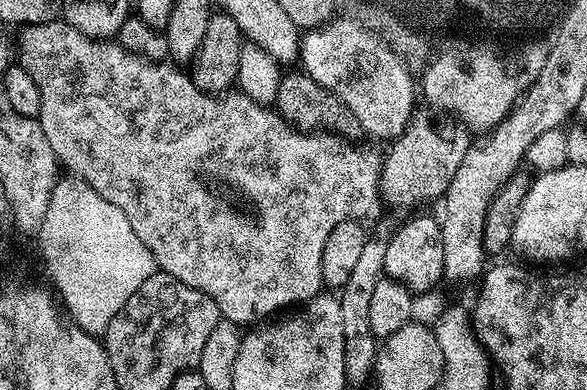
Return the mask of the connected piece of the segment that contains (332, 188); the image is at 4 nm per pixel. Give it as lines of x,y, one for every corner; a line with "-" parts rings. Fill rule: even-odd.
63,20
44,22
40,26
26,26
19,34
18,62
26,68
26,72
30,72
30,76
34,76
38,83
38,92
42,92
42,112
38,121
42,132
46,132
46,140
50,140
50,148
54,148
57,163
63,169
65,166
69,175
86,180
86,184
90,184
90,188
94,188
94,192
98,192
102,200
110,200
114,208
122,208
122,212
126,212
126,220
130,220
130,228
134,228
134,236
138,236
138,240
142,240
142,244
150,248
157,267
163,273
182,280
182,284
190,284
190,288
206,292
206,296
214,300
221,319
225,322
235,322
237,326
244,328
249,324
259,324
271,319
285,308
292,308
315,298
324,286
322,248
326,246
330,232
334,232
334,228
338,228
338,224
346,220
367,219
367,214
376,205
381,205
382,154
368,146
355,150
352,147
355,145
339,134
301,132
276,113
271,105
255,102
239,88
226,90
223,94
207,94
196,87
196,82
187,69
168,60
151,62
142,56
134,56
129,50
123,50
119,41
91,38

